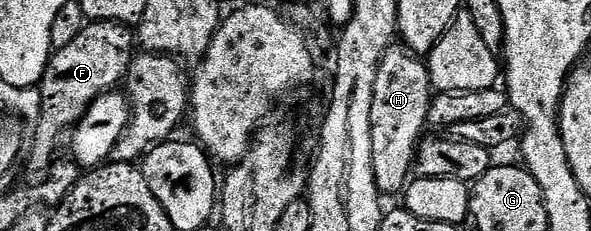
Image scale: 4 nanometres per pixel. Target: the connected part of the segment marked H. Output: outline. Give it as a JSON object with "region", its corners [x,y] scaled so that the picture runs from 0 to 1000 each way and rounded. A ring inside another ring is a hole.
{"region":[[[689,199],[658,208],[640,286],[640,338],[633,355],[633,442],[626,476],[626,597],[633,649],[636,801],[651,853],[663,848],[668,831],[670,844],[682,835],[694,792],[694,766],[701,745],[704,662],[721,571],[717,550],[726,550],[728,537],[724,481],[734,411],[731,364],[734,364],[734,333],[726,281],[714,255],[712,229],[695,225]]]}

